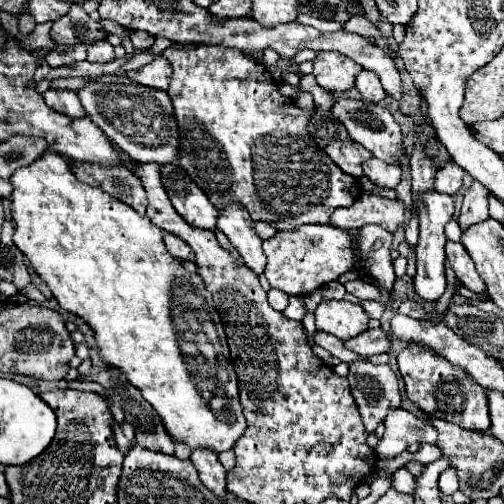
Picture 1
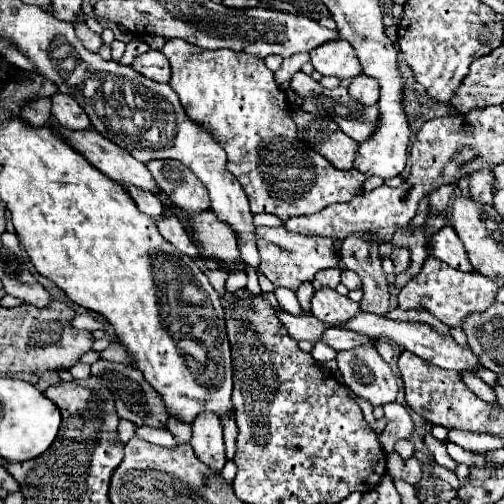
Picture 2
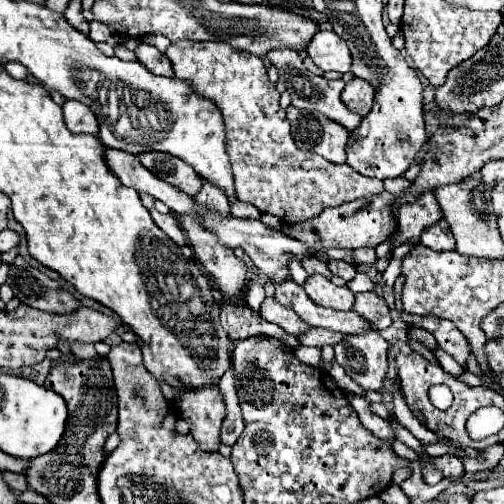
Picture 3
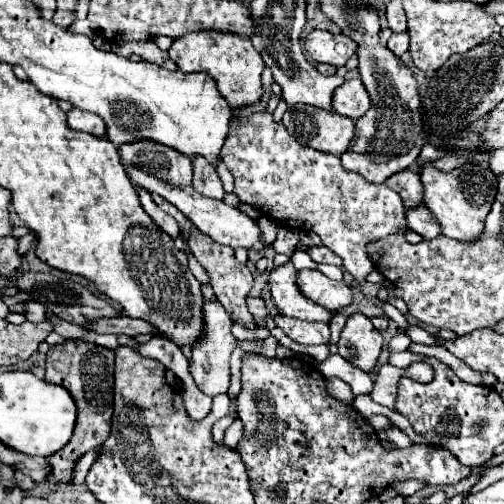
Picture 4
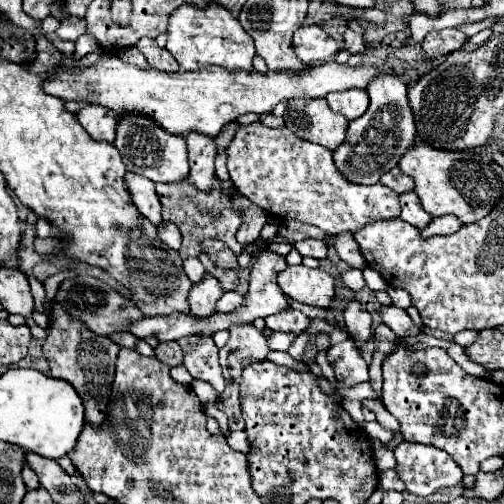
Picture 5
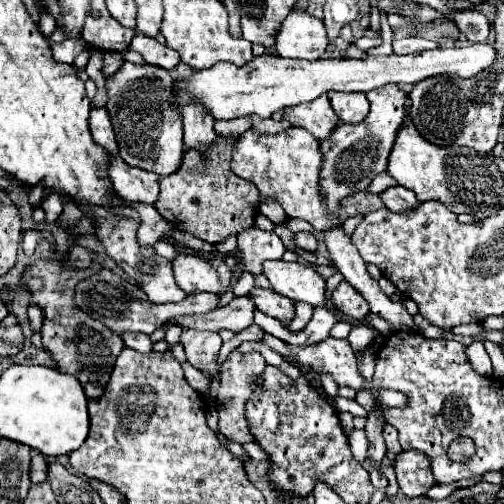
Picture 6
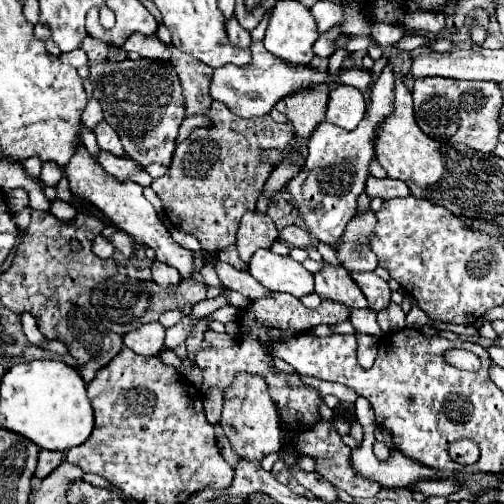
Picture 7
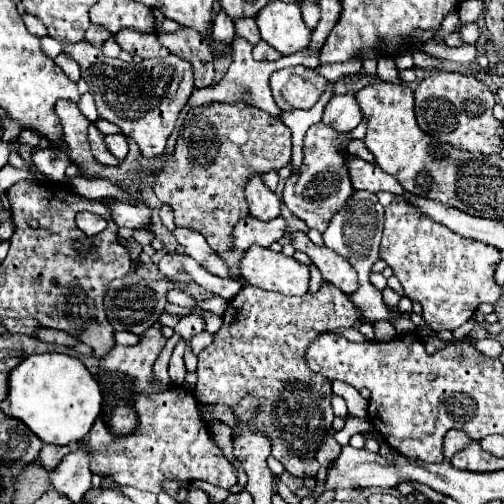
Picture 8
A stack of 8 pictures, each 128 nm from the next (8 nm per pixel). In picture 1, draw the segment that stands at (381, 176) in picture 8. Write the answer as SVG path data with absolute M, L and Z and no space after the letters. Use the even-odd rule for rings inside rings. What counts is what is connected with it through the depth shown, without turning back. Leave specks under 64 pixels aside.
M448 242L446 244L446 258L450 260L458 280L468 288L472 290L474 294L486 294L486 284L484 280L480 278L480 274L476 272L474 268L474 262L472 258L468 256L466 248L460 244L460 242Z

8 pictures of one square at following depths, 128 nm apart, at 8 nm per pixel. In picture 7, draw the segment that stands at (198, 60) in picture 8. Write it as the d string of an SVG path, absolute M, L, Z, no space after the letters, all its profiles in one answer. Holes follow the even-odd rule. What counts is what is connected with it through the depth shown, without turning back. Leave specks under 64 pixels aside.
M170 48L170 50L172 50L170 62L178 72L182 92L184 92L186 116L204 116L212 104L212 98L208 94L212 68L208 68L206 64L200 64L192 56L186 56L178 48Z

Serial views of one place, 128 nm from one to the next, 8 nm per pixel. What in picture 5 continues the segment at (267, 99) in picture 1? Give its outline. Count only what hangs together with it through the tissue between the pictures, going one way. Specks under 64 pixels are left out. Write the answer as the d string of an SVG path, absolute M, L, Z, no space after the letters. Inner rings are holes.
M184 4L176 12L172 12L166 50L178 60L180 71L194 71L203 66L210 66L210 64L224 66L230 72L236 72L236 70L252 72L254 70L252 58L256 50L254 50L252 36L244 32L240 22L224 6L218 6L218 4L210 4L204 10ZM264 124L240 126L234 140L230 142L226 154L228 154L226 166L228 166L230 178L242 196L246 196L256 206L264 208L266 214L270 214L278 220L297 220L318 226L320 230L324 230L328 246L334 246L332 238L336 238L342 232L354 234L356 230L360 230L372 222L392 220L392 218L400 216L400 202L398 202L398 194L394 190L390 190L382 184L360 186L360 184L348 182L338 172L338 168L332 160L332 152L328 148L302 140L286 128L276 130L276 128L268 128Z

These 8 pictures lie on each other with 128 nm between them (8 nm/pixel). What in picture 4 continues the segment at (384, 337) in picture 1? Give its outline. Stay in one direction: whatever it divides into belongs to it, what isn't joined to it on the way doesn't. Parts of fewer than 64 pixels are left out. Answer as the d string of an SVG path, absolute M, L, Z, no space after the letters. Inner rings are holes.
M276 316L278 328L284 330L286 336L292 340L308 346L308 344L328 344L330 340L330 326L328 324L312 324L304 320L292 320L286 316Z

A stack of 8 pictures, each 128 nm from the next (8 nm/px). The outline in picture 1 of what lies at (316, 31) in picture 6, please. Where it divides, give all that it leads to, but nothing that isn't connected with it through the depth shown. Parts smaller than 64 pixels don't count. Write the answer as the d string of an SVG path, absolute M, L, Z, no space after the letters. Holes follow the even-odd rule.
M318 52L314 58L314 78L318 86L330 90L334 94L346 92L354 86L356 74L360 72L360 64L348 60L348 56L340 52Z

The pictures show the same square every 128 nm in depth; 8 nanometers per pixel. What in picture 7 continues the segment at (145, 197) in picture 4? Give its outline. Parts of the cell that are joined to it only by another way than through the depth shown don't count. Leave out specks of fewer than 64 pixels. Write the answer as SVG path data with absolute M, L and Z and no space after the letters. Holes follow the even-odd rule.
M102 150L102 152L98 154L98 162L100 162L100 166L102 166L110 176L114 176L118 182L128 182L128 180L132 180L132 182L136 182L136 184L142 186L142 188L150 186L150 182L152 182L150 174L148 174L144 168L140 168L134 160L118 158L118 156L112 156L112 154L108 154L108 152Z

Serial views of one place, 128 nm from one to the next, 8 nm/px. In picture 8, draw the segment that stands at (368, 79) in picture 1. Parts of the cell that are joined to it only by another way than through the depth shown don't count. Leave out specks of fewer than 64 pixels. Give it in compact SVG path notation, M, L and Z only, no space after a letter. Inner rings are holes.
M352 92L336 94L324 108L322 122L332 126L336 132L350 132L362 122L362 110Z

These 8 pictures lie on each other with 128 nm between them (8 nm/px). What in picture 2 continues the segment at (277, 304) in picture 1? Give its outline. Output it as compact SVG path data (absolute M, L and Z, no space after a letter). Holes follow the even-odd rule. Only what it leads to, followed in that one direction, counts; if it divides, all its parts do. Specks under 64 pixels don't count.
M276 288L276 290L274 290L274 296L276 296L278 304L280 304L286 312L296 314L296 316L302 314L300 304L298 304L298 300L296 300L296 294L294 294L292 290L288 290L288 288Z

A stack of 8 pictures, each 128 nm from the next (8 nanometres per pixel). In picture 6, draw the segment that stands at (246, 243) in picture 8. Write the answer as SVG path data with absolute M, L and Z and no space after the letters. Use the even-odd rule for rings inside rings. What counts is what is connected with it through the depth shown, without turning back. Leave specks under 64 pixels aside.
M300 232L294 236L294 242L298 248L302 250L308 250L308 252L316 252L318 248L318 240L312 236L312 234L306 234L306 232Z

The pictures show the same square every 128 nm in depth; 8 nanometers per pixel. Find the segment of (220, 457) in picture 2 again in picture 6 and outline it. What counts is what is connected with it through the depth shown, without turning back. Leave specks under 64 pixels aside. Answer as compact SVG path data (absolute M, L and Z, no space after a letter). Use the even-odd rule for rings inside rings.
M180 252L178 258L174 260L174 276L176 276L178 286L186 294L220 292L222 288L218 280L218 272L202 256ZM296 304L296 318L292 320L292 324L290 326L286 326L290 332L300 332L300 330L304 330L304 326L310 322L310 318L312 318L312 314L314 314L314 306L310 306L310 304Z

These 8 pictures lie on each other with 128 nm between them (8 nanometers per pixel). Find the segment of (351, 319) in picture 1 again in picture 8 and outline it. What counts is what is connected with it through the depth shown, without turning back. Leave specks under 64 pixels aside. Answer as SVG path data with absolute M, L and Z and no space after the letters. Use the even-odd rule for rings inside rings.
M252 246L242 258L238 276L246 284L262 290L274 290L286 296L302 296L308 292L310 270L282 252L272 252L264 246Z

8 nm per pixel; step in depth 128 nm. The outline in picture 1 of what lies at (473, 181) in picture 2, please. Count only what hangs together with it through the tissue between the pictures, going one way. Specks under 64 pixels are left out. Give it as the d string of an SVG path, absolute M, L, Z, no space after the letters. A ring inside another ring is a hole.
M474 182L470 190L464 194L458 224L462 230L466 230L472 224L478 224L486 218L488 218L488 188L484 188L480 182Z

